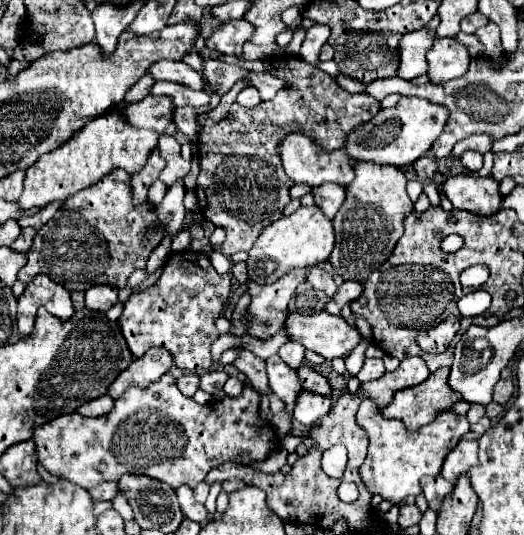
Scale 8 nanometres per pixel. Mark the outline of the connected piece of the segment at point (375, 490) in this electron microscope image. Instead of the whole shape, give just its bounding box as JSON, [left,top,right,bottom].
[356,400,470,504]

